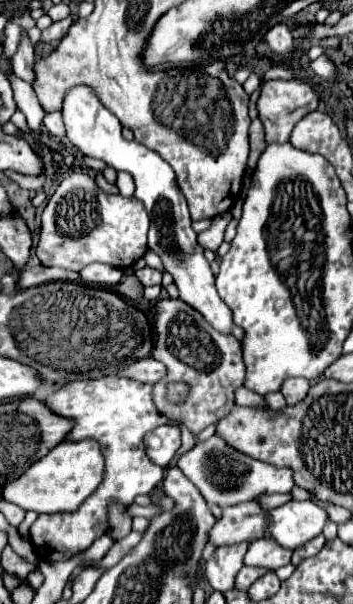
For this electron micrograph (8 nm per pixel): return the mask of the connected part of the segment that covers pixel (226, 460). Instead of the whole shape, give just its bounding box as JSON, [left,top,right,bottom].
[176,435,294,507]

